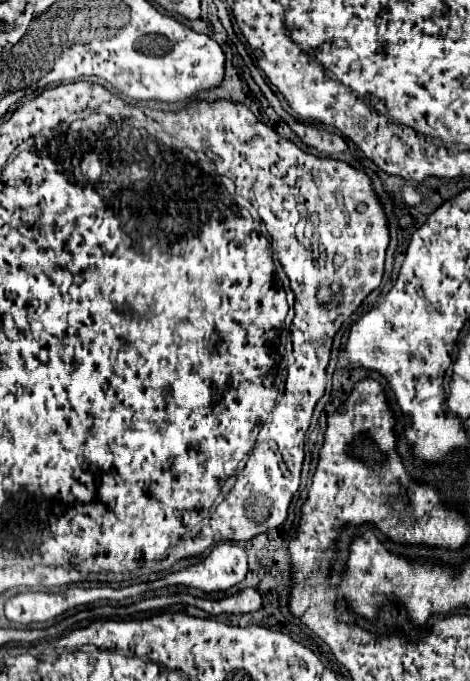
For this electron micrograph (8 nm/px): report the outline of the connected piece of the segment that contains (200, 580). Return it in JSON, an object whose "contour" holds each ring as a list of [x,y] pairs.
{"contour":[[[217,544],[197,564],[159,578],[161,584],[183,584],[207,594],[229,590],[247,574],[247,554],[237,544]]]}

